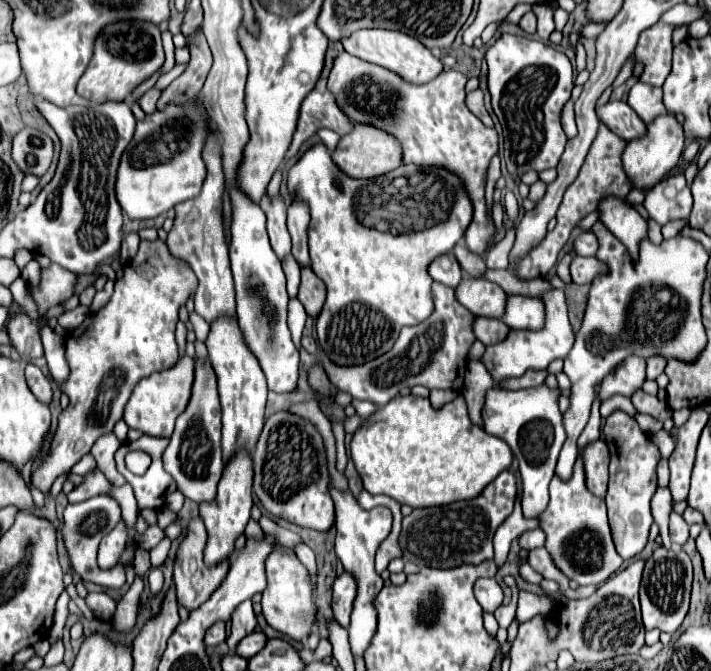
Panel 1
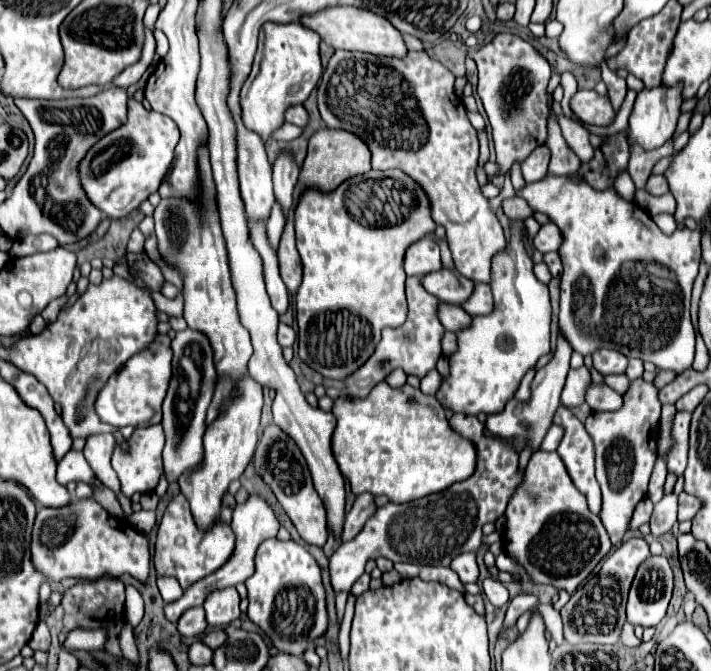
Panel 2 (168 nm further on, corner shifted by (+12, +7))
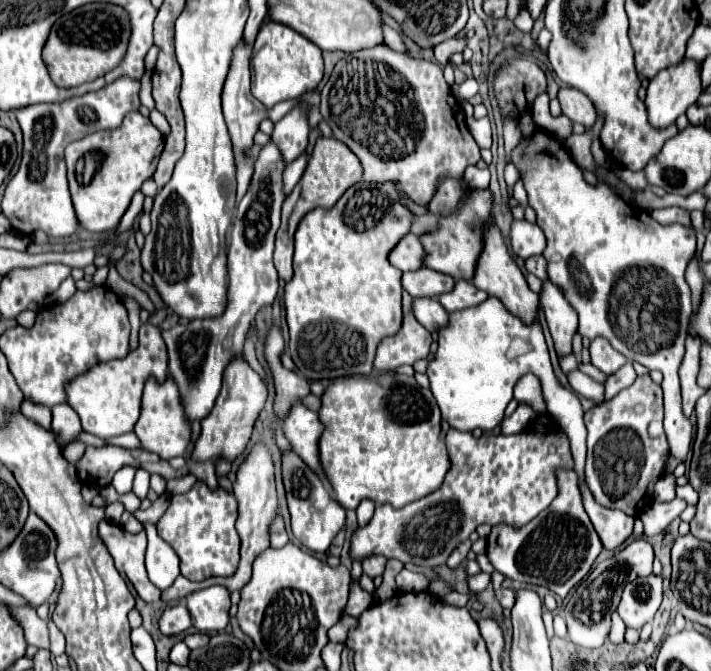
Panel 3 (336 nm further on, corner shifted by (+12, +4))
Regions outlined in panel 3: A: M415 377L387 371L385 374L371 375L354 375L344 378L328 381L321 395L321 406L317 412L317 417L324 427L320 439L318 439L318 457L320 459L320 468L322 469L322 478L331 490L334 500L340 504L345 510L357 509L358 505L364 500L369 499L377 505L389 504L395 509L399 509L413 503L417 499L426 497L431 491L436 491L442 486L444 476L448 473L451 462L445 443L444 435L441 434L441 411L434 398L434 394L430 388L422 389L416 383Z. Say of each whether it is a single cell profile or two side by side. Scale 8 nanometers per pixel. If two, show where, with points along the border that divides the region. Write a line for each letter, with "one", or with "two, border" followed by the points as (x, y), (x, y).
A: one

